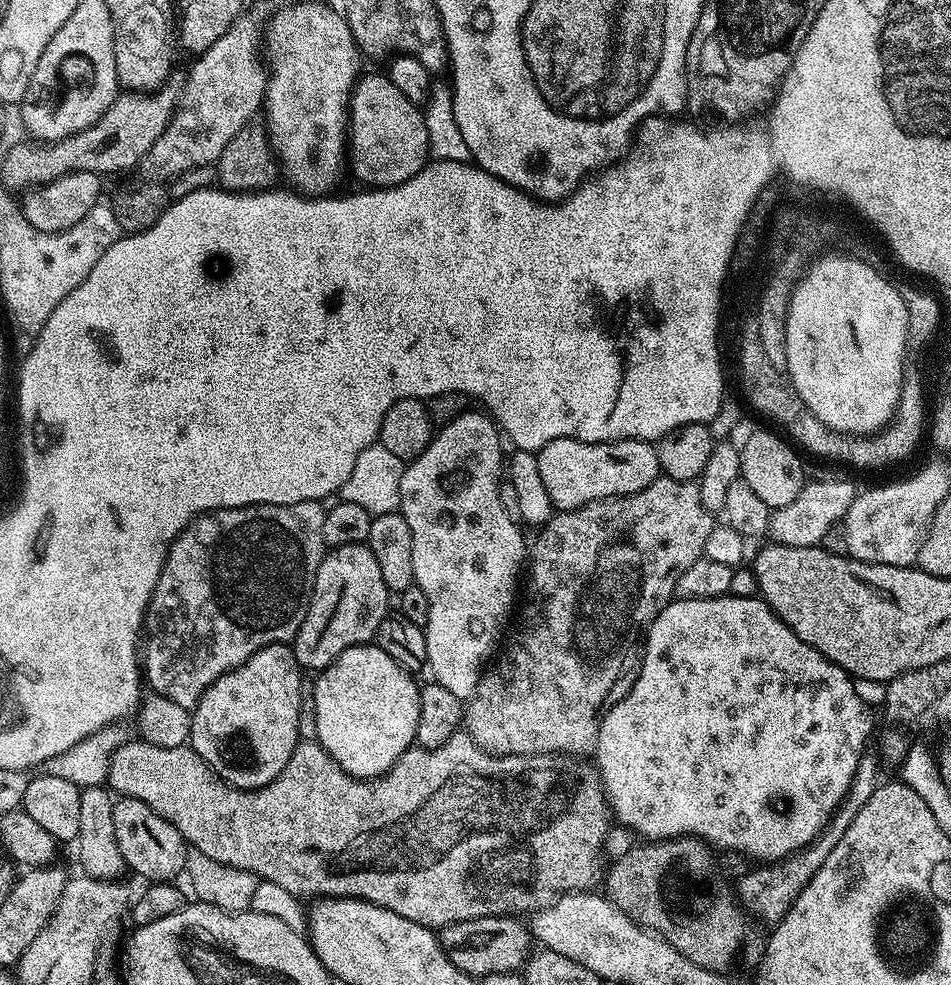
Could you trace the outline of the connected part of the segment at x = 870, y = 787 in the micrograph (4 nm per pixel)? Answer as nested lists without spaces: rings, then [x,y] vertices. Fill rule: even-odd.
[[[872,750],[865,751],[863,758],[858,762],[858,770],[854,770],[854,778],[846,798],[840,803],[840,807],[832,813],[831,818],[828,819],[828,825],[812,839],[812,842],[805,848],[799,848],[792,855],[784,857],[783,860],[765,863],[761,867],[764,868],[761,872],[748,872],[741,878],[740,885],[737,883],[734,891],[742,901],[743,907],[751,915],[753,912],[762,923],[774,926],[788,913],[790,906],[798,898],[798,894],[810,882],[810,878],[814,878],[814,874],[818,874],[818,870],[822,870],[822,862],[826,862],[826,858],[830,858],[834,846],[838,846],[838,842],[842,842],[842,834],[846,834],[846,830],[850,830],[850,822],[854,822],[858,810],[862,810],[862,806],[866,806],[866,802],[870,802],[870,794],[874,794],[874,790],[880,787],[882,783],[880,768],[882,769],[882,761],[879,755]]]

